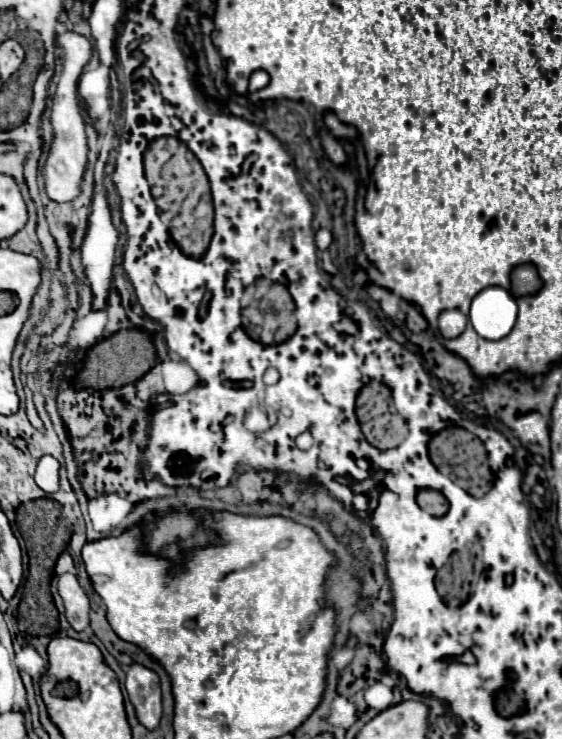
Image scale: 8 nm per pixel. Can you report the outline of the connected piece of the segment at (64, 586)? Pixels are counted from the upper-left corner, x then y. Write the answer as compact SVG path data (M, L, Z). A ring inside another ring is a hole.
M64 573L58 579L58 589L66 605L66 617L76 631L84 631L90 625L90 599L78 583L78 577Z

